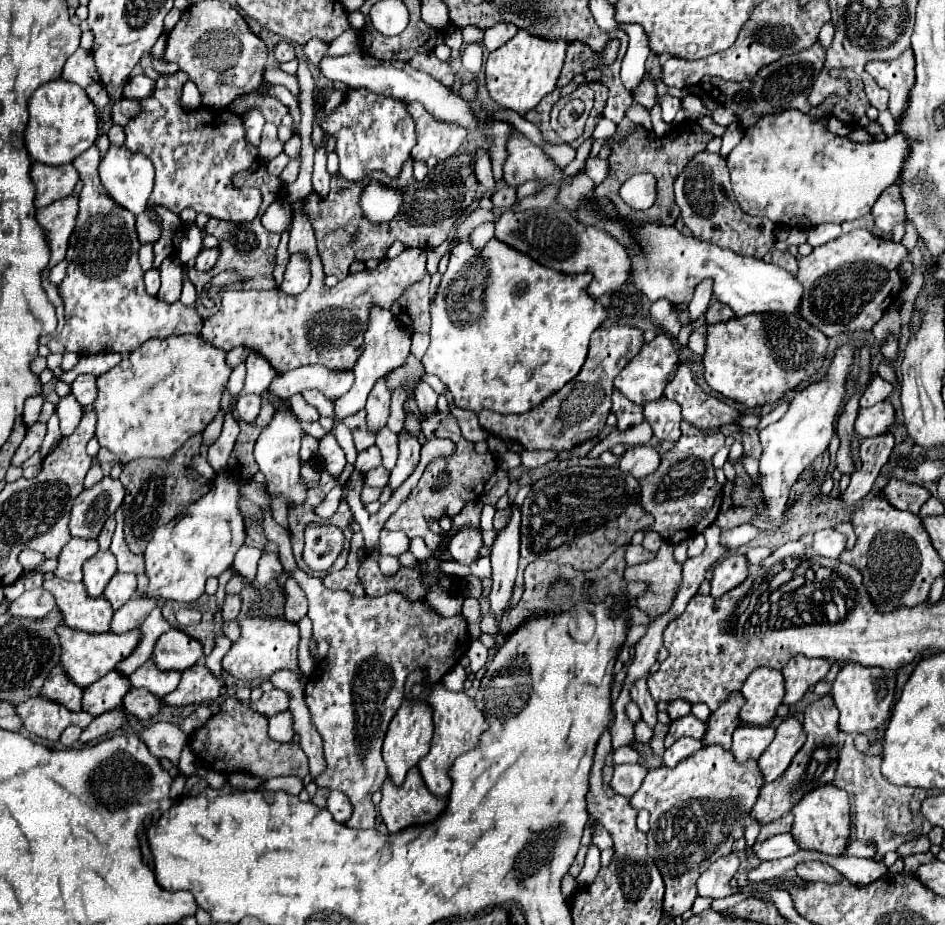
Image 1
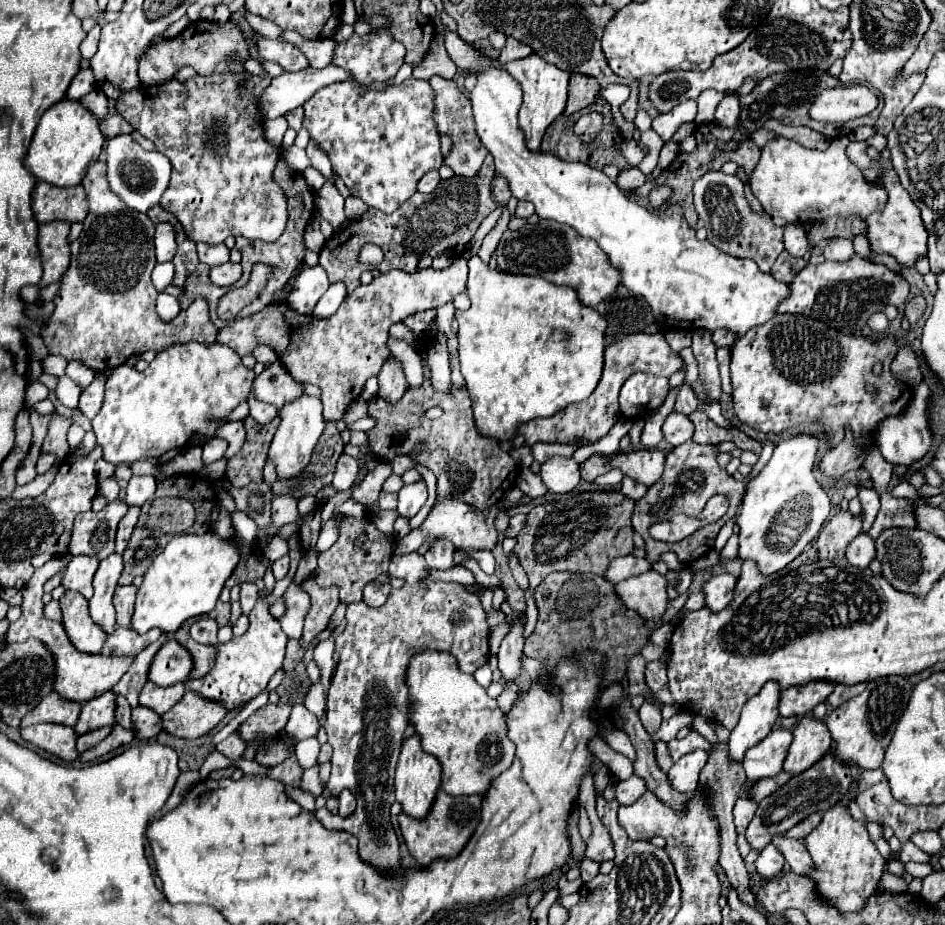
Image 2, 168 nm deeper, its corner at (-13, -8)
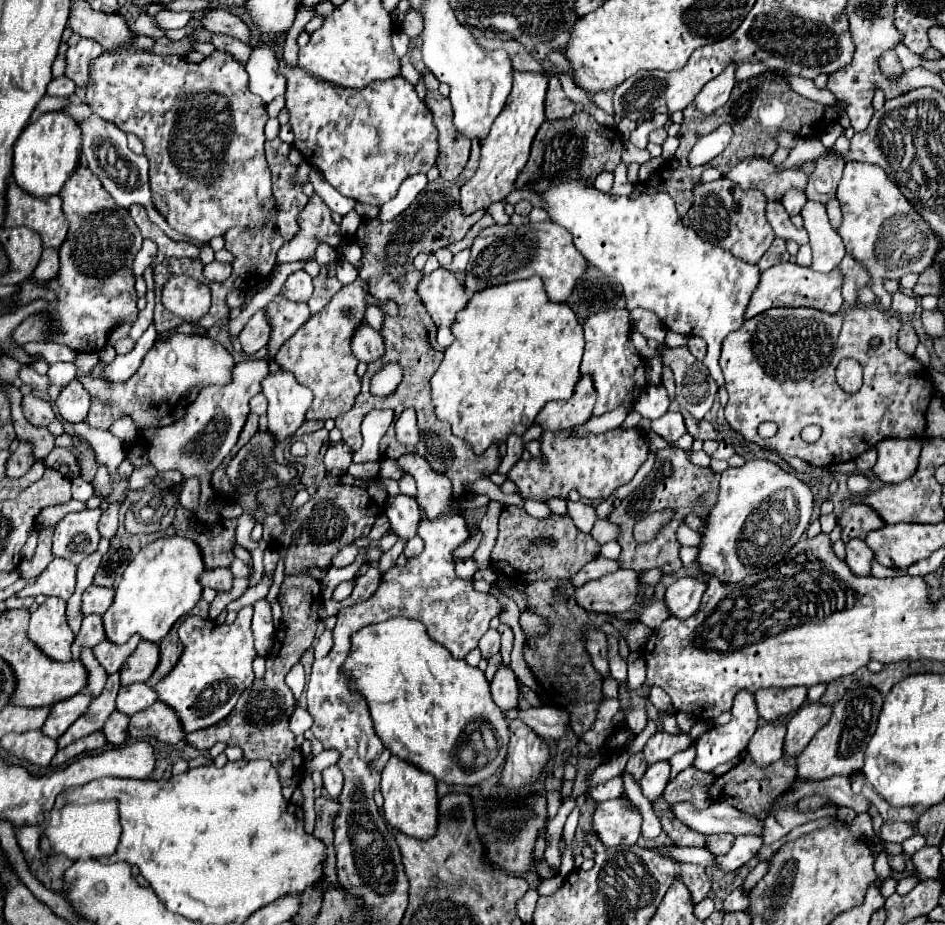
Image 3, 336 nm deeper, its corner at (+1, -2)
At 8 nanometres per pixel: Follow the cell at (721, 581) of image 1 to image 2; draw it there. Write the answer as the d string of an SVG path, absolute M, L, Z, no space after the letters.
M719 573L703 585L707 607L711 611L721 611L731 603L731 597L735 591L735 579L737 577L731 573Z

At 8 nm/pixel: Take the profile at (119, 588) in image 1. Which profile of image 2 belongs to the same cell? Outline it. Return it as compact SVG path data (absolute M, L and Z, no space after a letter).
M123 585L123 587L115 589L113 605L117 611L117 625L121 625L121 627L131 625L131 613L135 611L135 597L137 597L135 585Z

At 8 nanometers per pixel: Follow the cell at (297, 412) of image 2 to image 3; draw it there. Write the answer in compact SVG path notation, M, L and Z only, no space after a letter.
M285 369L271 371L261 381L261 391L269 401L269 431L277 441L291 437L305 421L305 413L313 401L311 391L299 385L293 373Z

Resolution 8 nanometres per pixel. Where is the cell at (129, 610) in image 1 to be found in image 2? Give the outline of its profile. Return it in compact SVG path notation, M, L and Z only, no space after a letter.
M117 627L115 633L107 639L101 653L103 655L137 655L149 643L159 639L159 629L151 629L151 633L131 633L131 627Z

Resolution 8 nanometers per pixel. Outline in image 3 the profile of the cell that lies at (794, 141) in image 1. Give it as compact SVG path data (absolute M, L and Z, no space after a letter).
M749 157L737 163L729 175L735 183L739 183L743 189L759 189L767 195L769 201L779 201L783 193L791 187L805 189L809 175L799 171L797 167L787 169L787 171L777 171L775 165L769 163L769 159L763 157Z

